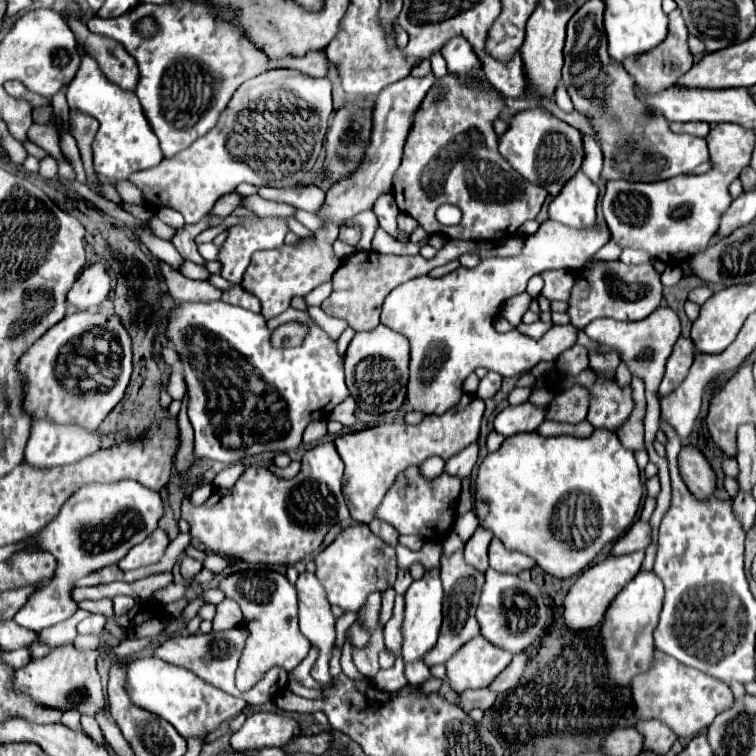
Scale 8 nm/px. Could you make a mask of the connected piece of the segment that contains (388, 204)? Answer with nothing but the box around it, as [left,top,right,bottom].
[373,196,399,236]

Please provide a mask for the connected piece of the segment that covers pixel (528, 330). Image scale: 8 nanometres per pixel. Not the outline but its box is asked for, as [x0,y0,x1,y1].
[517,320,553,338]

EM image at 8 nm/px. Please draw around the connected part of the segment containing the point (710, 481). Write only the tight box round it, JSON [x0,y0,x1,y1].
[679,446,715,498]

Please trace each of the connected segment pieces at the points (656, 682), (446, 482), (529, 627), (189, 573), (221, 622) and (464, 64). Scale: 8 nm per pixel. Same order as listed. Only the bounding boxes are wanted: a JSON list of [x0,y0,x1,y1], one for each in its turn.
[[631,650,733,738],[377,466,461,542],[477,568,547,654],[181,556,203,582],[213,598,239,630],[441,36,479,76]]

